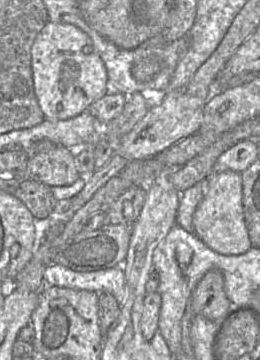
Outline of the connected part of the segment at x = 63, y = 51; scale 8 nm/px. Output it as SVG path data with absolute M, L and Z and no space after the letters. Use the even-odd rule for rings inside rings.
M48 20L31 47L31 65L34 92L45 119L76 117L107 93L104 62L88 34L73 24Z

